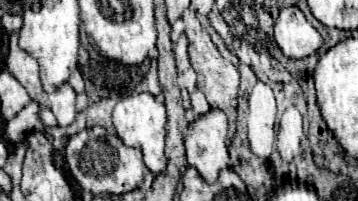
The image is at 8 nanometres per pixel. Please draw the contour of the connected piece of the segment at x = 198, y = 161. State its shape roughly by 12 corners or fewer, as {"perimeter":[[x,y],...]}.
{"perimeter":[[210,110],[184,136],[188,166],[208,184],[230,166],[226,114]]}

